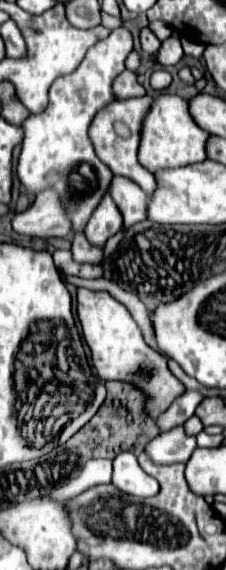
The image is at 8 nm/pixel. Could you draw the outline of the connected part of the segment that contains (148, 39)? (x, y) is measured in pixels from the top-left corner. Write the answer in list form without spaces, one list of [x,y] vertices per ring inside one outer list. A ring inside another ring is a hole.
[[[145,28],[145,30],[141,32],[141,48],[143,48],[143,54],[147,54],[147,56],[155,56],[157,50],[161,48],[159,38],[157,38],[149,28]]]

